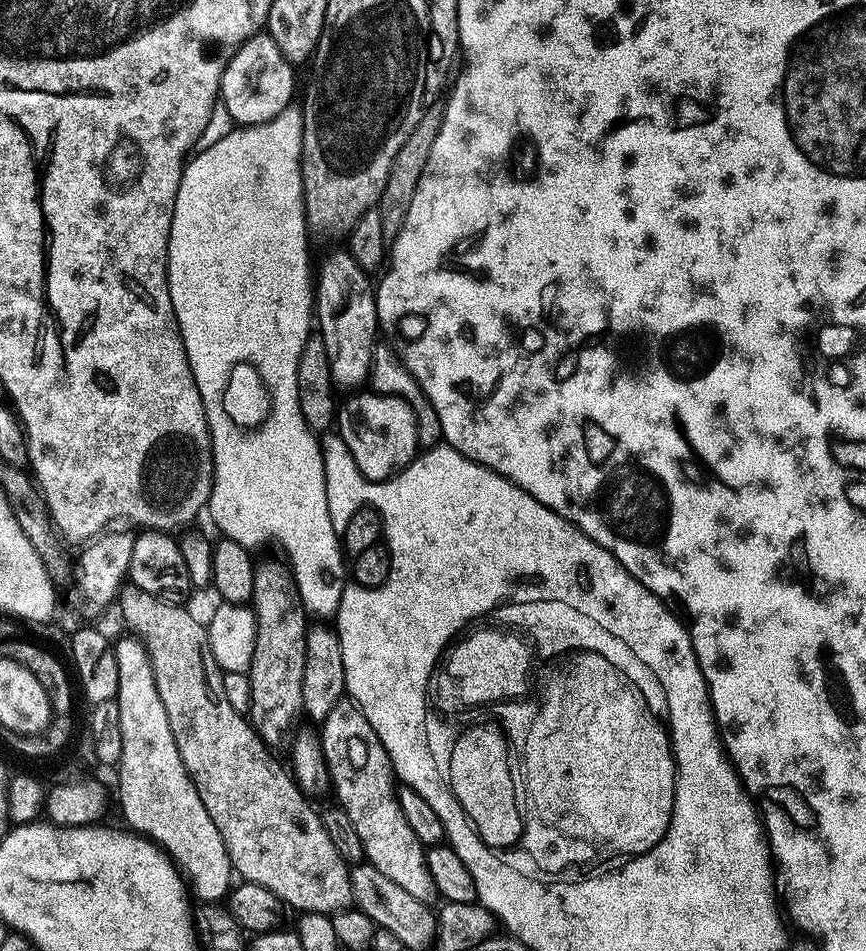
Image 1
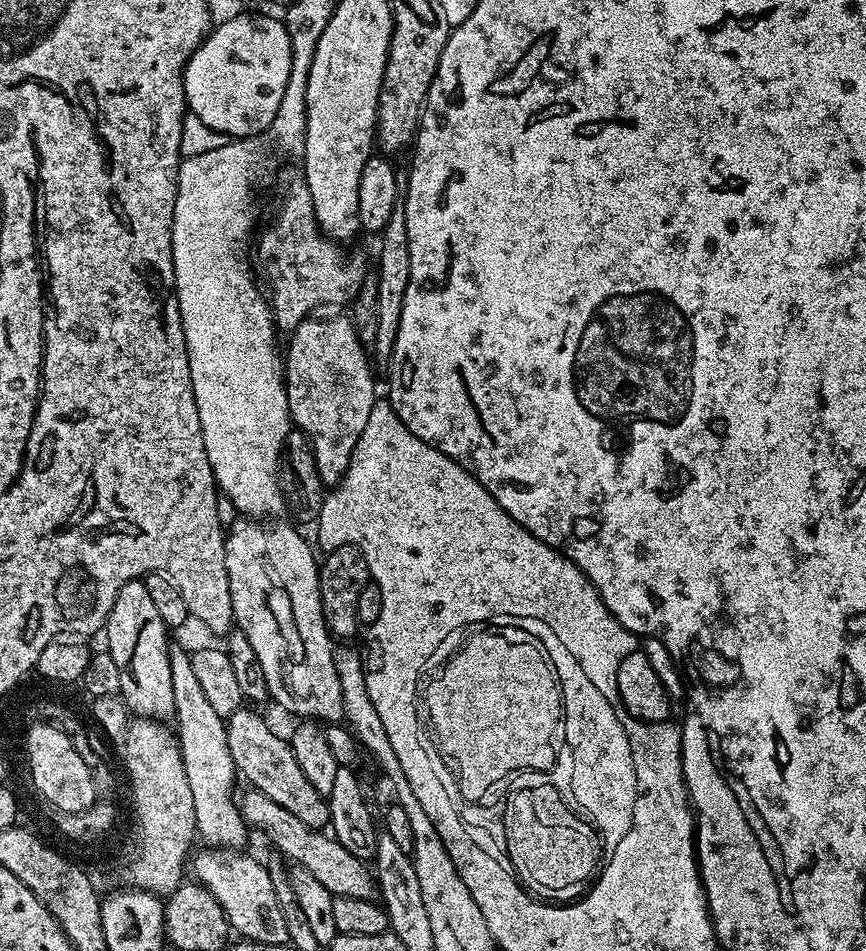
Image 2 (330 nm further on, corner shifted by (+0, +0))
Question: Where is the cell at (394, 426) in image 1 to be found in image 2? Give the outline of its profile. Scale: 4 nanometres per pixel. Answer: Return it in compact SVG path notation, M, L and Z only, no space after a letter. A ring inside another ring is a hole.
M347 315L332 318L314 317L301 320L289 335L291 338L288 352L286 348L284 354L285 388L289 416L293 420L293 425L300 429L311 442L320 480L325 485L334 486L344 476L345 464L362 430L369 422L370 412L377 403L378 396L376 396L376 386L370 370L371 361L365 345L357 338L355 325L351 319Z

